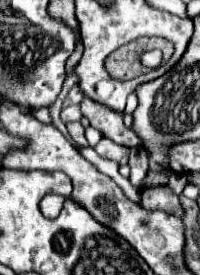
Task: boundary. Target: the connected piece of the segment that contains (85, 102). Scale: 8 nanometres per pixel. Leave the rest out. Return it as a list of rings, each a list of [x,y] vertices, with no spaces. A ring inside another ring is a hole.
[[[88,97],[82,99],[80,109],[82,109],[82,115],[90,121],[90,125],[102,133],[102,137],[106,137],[118,145],[124,145],[124,147],[142,145],[140,139],[136,137],[136,133],[132,129],[124,127],[120,113],[116,113],[104,105],[96,105]]]

